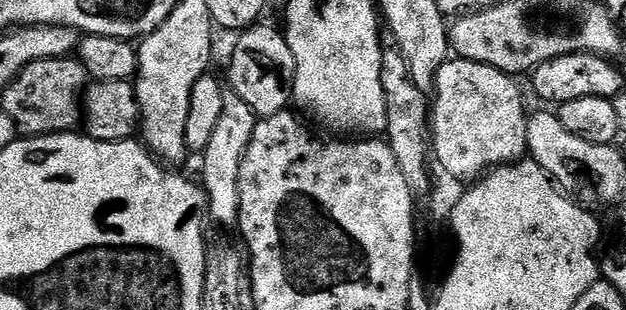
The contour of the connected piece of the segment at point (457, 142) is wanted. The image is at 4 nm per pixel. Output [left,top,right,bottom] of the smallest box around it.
[429,58,528,181]

